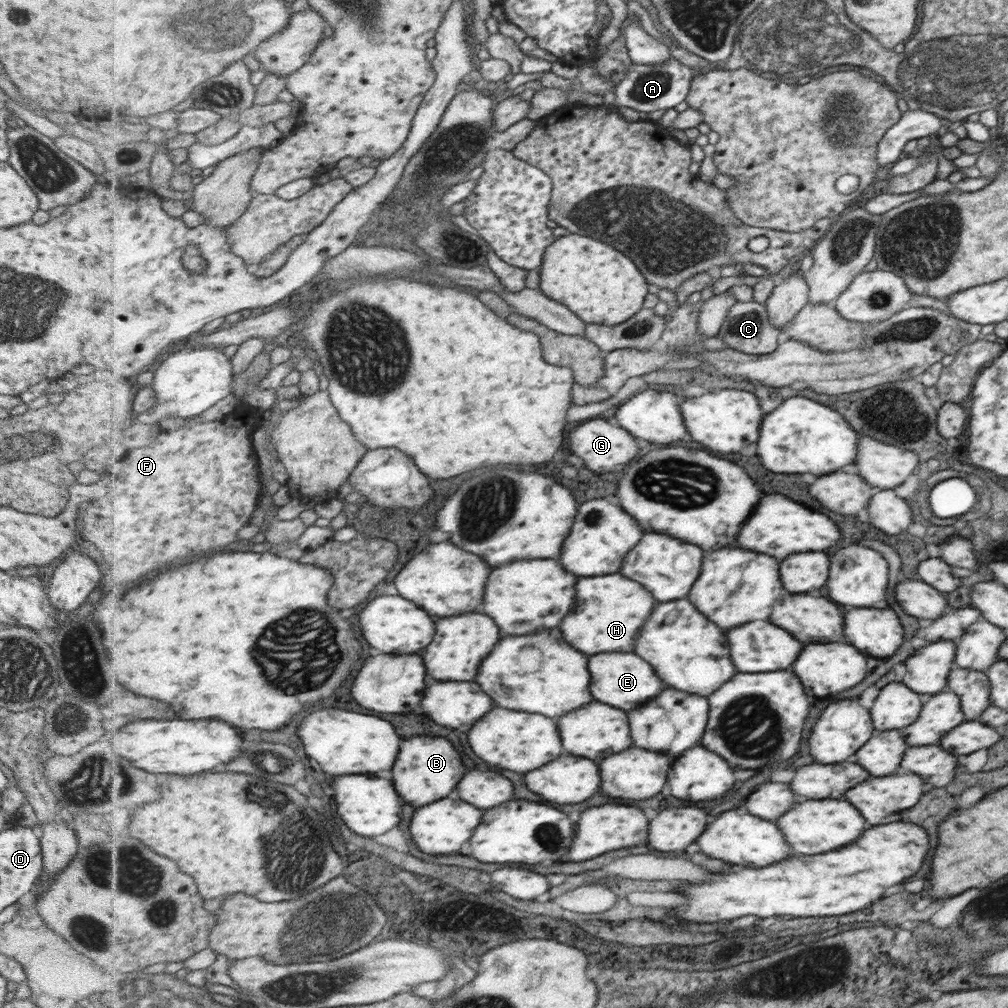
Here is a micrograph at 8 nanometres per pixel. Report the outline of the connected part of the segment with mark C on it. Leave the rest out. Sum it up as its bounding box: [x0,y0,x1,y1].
[718,300,779,354]

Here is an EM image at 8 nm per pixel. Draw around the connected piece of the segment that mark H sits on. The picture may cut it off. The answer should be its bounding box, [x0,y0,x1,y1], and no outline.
[561,574,657,654]

